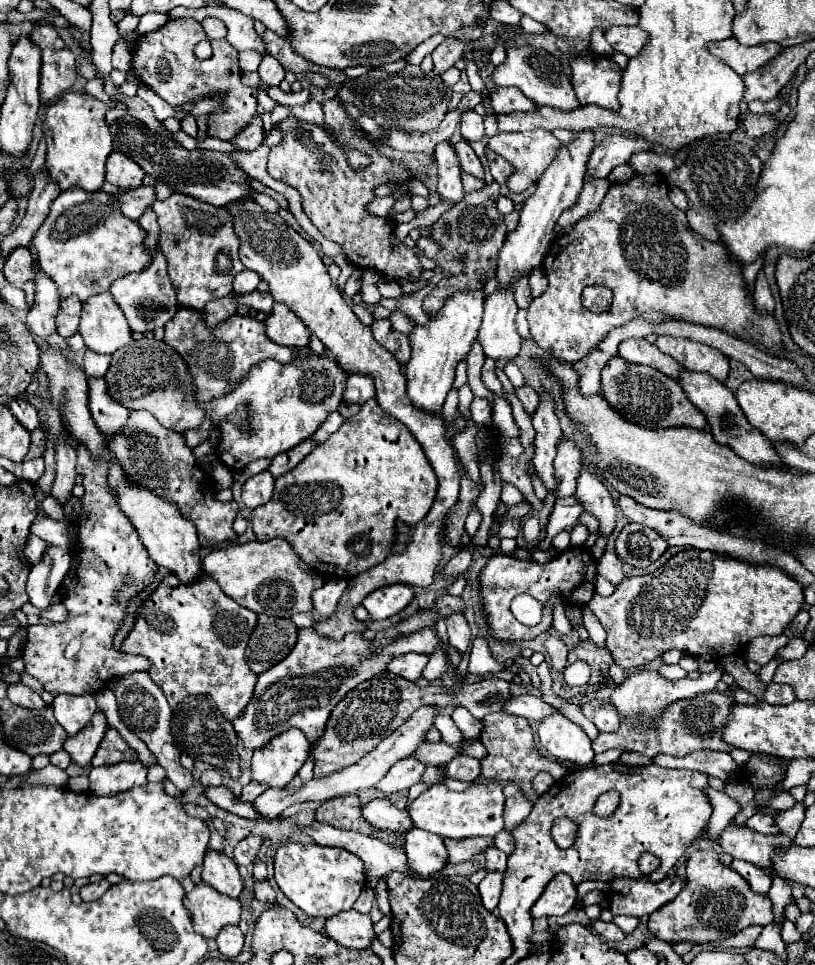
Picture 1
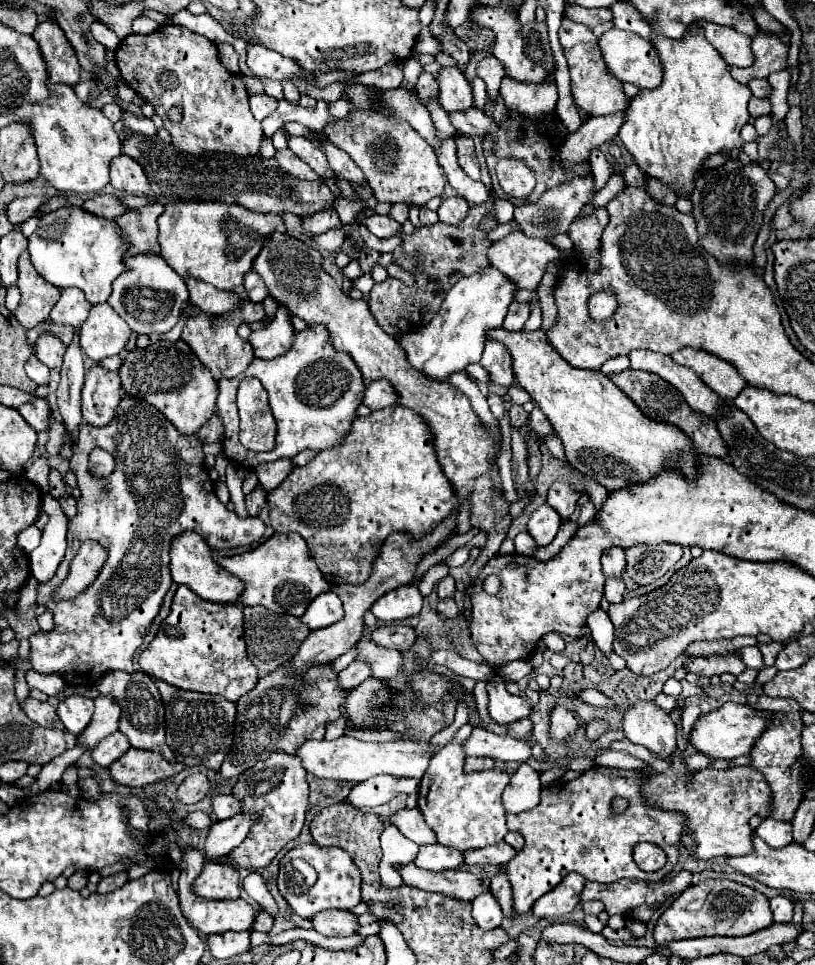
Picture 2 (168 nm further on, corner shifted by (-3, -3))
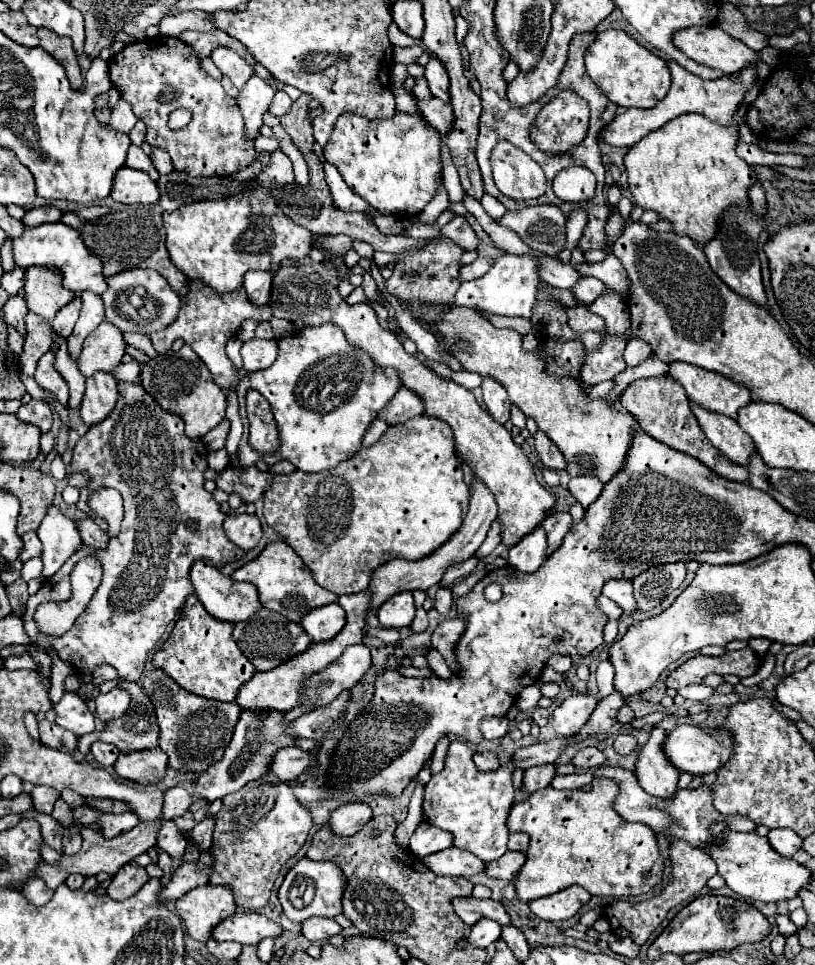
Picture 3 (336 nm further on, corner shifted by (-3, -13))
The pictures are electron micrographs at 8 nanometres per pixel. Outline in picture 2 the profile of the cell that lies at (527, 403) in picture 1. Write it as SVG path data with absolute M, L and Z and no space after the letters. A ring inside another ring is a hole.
M534 408L534 410L530 412L530 426L532 426L532 430L536 430L542 438L546 438L548 434L554 434L552 424L546 420L546 416L542 416L542 410L540 410L540 408Z

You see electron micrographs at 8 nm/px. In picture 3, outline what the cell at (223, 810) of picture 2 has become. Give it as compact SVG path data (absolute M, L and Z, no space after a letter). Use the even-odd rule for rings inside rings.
M204 818L200 824L196 824L192 830L182 832L186 840L192 840L194 844L198 844L198 850L208 850L210 848L210 834L214 830L214 818Z

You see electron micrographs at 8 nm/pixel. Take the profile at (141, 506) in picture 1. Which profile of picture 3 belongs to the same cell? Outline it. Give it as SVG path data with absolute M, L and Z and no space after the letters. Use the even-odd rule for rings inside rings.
M198 560L192 566L190 580L194 584L198 600L218 620L226 620L226 622L234 622L236 624L236 622L248 620L250 616L254 616L262 608L260 598L258 598L258 590L256 590L254 584L250 584L250 582L236 582L230 576L224 576L216 566L210 566L206 560Z

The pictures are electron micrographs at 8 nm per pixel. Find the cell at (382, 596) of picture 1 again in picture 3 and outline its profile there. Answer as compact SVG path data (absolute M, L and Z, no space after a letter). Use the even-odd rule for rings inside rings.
M394 594L394 598L388 598L380 606L378 618L384 628L402 628L412 624L414 612L416 612L416 606L414 606L412 594Z

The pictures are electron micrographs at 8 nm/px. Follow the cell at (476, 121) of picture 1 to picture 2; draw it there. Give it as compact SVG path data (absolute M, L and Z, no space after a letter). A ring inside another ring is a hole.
M442 68L440 74L436 74L442 90L442 108L450 112L466 112L474 106L474 96L472 96L472 86L466 80L458 68Z

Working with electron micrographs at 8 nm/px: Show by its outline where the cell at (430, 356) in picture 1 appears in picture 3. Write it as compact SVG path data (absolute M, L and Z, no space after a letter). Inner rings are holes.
M502 254L482 278L462 282L454 294L454 302L460 306L470 306L474 310L482 308L482 310L488 310L490 314L530 318L536 302L536 288L540 284L538 270L540 270L540 262L536 256Z

